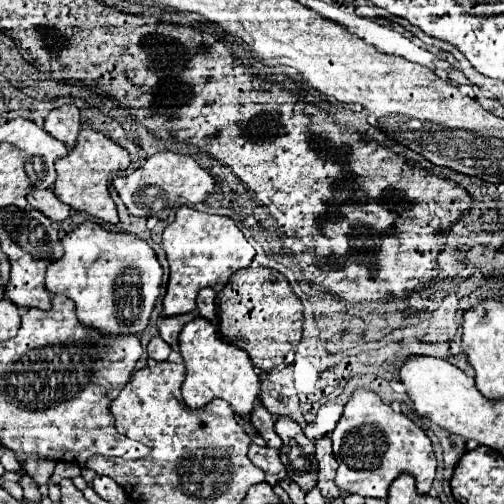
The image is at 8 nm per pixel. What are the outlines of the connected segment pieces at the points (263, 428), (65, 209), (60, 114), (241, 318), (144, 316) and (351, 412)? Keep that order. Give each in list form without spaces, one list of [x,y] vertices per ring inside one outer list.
[[[257,404],[257,406],[251,410],[249,420],[251,420],[251,424],[257,428],[257,432],[263,436],[263,440],[267,442],[267,446],[273,446],[273,448],[277,448],[277,450],[281,448],[281,438],[277,436],[275,428],[273,428],[275,420],[273,420],[271,412],[269,412],[263,404]]]
[[[51,188],[29,192],[27,202],[29,202],[31,208],[43,212],[47,218],[51,218],[51,220],[55,220],[55,222],[63,222],[63,220],[69,216],[69,206],[63,204],[63,202],[53,194]]]
[[[63,104],[59,108],[53,108],[43,124],[43,130],[51,132],[51,136],[71,148],[77,142],[77,132],[81,130],[79,108],[75,104]]]
[[[261,266],[237,270],[229,278],[229,284],[217,294],[217,300],[221,334],[243,348],[259,370],[269,372],[277,368],[303,336],[303,302],[297,298],[287,278],[277,270]]]
[[[91,220],[75,226],[59,244],[65,252],[47,266],[47,290],[69,296],[85,326],[109,334],[141,334],[163,284],[163,270],[153,248],[133,232],[113,232]]]
[[[355,388],[349,402],[345,404],[345,410],[343,410],[343,416],[337,424],[337,428],[331,434],[331,440],[333,440],[333,454],[339,462],[337,478],[335,478],[335,484],[339,486],[339,490],[349,492],[349,494],[359,494],[359,496],[387,498],[387,488],[389,488],[391,480],[397,478],[399,474],[407,472],[407,474],[415,476],[419,494],[429,492],[431,482],[435,478],[435,466],[437,466],[437,460],[435,460],[435,454],[433,454],[433,448],[431,448],[431,440],[427,438],[427,434],[415,422],[411,422],[405,414],[395,412],[373,390]]]

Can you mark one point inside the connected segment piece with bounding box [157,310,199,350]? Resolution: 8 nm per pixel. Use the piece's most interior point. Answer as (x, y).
(169, 327)

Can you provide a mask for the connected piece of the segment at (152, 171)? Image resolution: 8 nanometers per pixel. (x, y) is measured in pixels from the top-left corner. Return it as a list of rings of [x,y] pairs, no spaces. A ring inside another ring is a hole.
[[[157,152],[151,158],[147,158],[137,170],[131,174],[115,176],[113,180],[115,190],[119,192],[123,204],[129,208],[131,214],[147,218],[147,216],[157,216],[165,220],[173,210],[175,204],[181,202],[205,202],[207,196],[213,192],[215,180],[207,170],[203,170],[189,154],[175,154],[175,152]],[[165,196],[165,198],[161,198]]]

